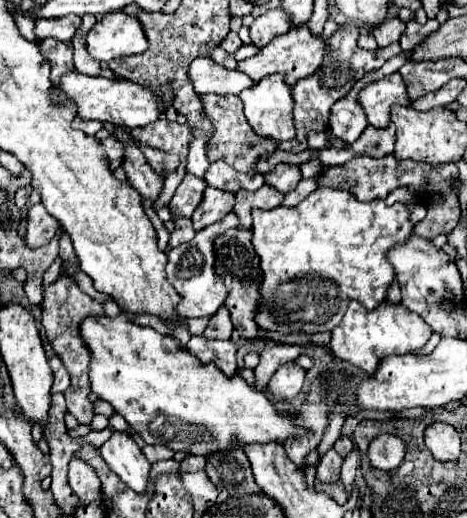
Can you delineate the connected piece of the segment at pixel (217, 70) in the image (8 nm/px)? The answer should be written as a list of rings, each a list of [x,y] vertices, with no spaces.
[[[199,58],[189,66],[189,80],[197,94],[239,94],[255,84],[239,70],[227,70],[211,58]]]

